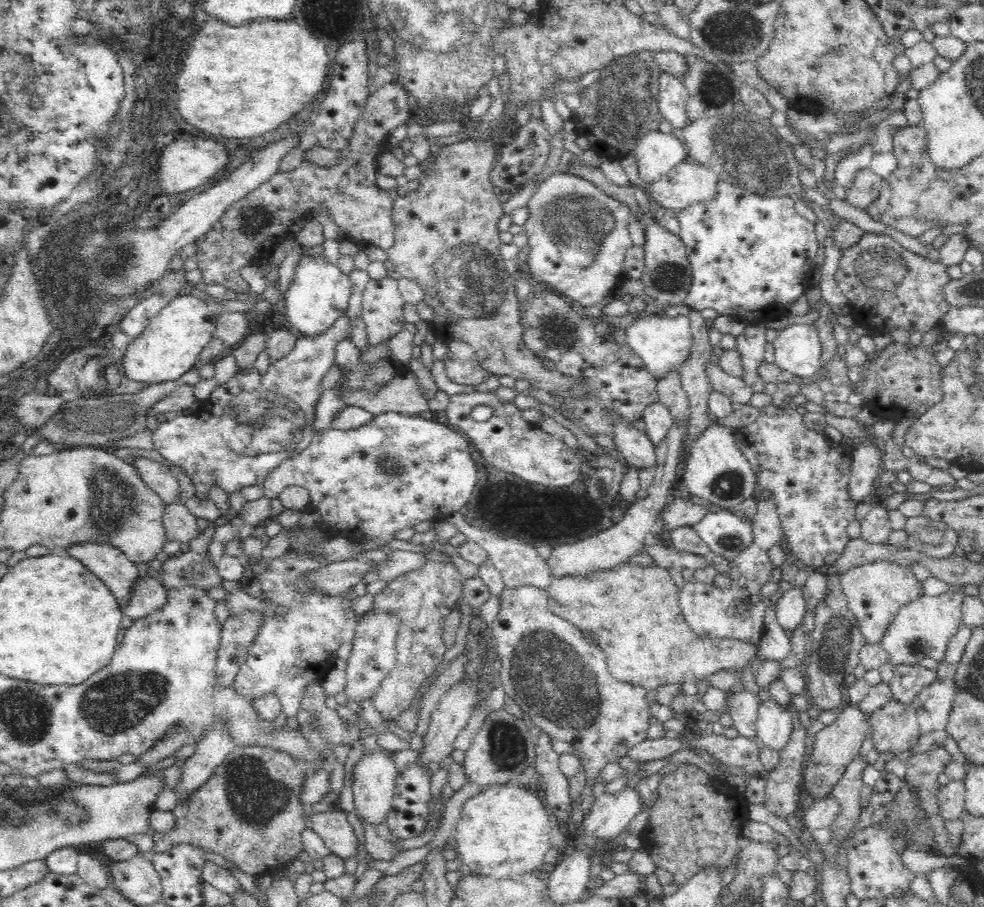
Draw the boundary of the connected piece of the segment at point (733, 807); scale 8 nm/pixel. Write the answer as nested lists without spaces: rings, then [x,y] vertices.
[[[691,764],[680,765],[664,776],[657,790],[657,801],[641,834],[642,847],[652,856],[656,867],[668,871],[678,885],[686,884],[702,868],[717,868],[724,873],[725,859],[738,857],[744,845],[741,832],[749,820],[745,795]]]

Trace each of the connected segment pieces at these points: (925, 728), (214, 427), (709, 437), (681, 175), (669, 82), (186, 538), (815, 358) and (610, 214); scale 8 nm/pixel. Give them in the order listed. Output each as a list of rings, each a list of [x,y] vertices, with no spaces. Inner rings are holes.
[[[952,675],[925,686],[913,700],[920,724],[921,735],[944,731],[956,696],[956,683]]]
[[[344,315],[319,335],[300,337],[294,348],[271,363],[264,374],[258,372],[256,367],[247,371],[238,370],[228,382],[216,386],[210,398],[202,402],[202,408],[193,417],[174,414],[167,421],[160,422],[151,434],[153,448],[166,460],[181,466],[188,473],[195,486],[196,498],[208,499],[212,486],[219,486],[228,494],[238,492],[246,486],[262,486],[264,479],[280,465],[280,461],[292,457],[292,451],[301,453],[310,446],[315,435],[314,412],[322,394],[320,382],[330,366],[335,364],[336,345],[342,339],[351,339],[352,325],[349,321]]]
[[[718,422],[710,424],[688,450],[686,467],[684,470],[681,486],[689,491],[690,496],[703,503],[714,504],[724,511],[733,511],[734,506],[738,506],[746,500],[752,498],[756,488],[756,473],[742,451],[737,447],[735,441],[735,429],[725,427]]]
[[[683,160],[682,164],[678,164],[669,174],[652,183],[652,190],[648,192],[648,195],[652,196],[652,200],[656,204],[677,212],[691,204],[716,198],[718,182],[720,182],[720,178],[712,170]]]
[[[662,73],[657,83],[656,100],[662,120],[668,121],[672,130],[684,129],[689,122],[686,111],[689,94],[681,77]]]
[[[178,502],[167,504],[163,514],[167,540],[177,540],[183,548],[187,547],[191,540],[202,533],[198,530],[196,519],[186,505]]]
[[[788,325],[778,331],[773,344],[777,365],[795,374],[799,380],[820,370],[823,346],[814,325]]]
[[[557,172],[540,184],[536,194],[527,204],[529,217],[523,228],[528,237],[530,254],[524,263],[527,274],[531,274],[532,284],[540,284],[564,296],[580,310],[598,304],[608,293],[618,288],[625,276],[626,251],[633,247],[628,224],[630,207],[622,201],[606,195],[588,180],[567,173]]]

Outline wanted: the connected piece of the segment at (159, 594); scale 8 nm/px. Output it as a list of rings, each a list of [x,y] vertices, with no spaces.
[[[139,576],[134,586],[134,594],[128,605],[124,606],[122,615],[131,619],[146,618],[148,614],[160,610],[168,600],[168,590],[160,579],[151,576]]]

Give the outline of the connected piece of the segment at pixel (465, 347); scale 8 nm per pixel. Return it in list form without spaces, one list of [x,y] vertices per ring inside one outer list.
[[[450,340],[447,346],[443,362],[446,374],[452,382],[470,386],[487,380],[489,372],[479,365],[474,349],[467,342]]]

